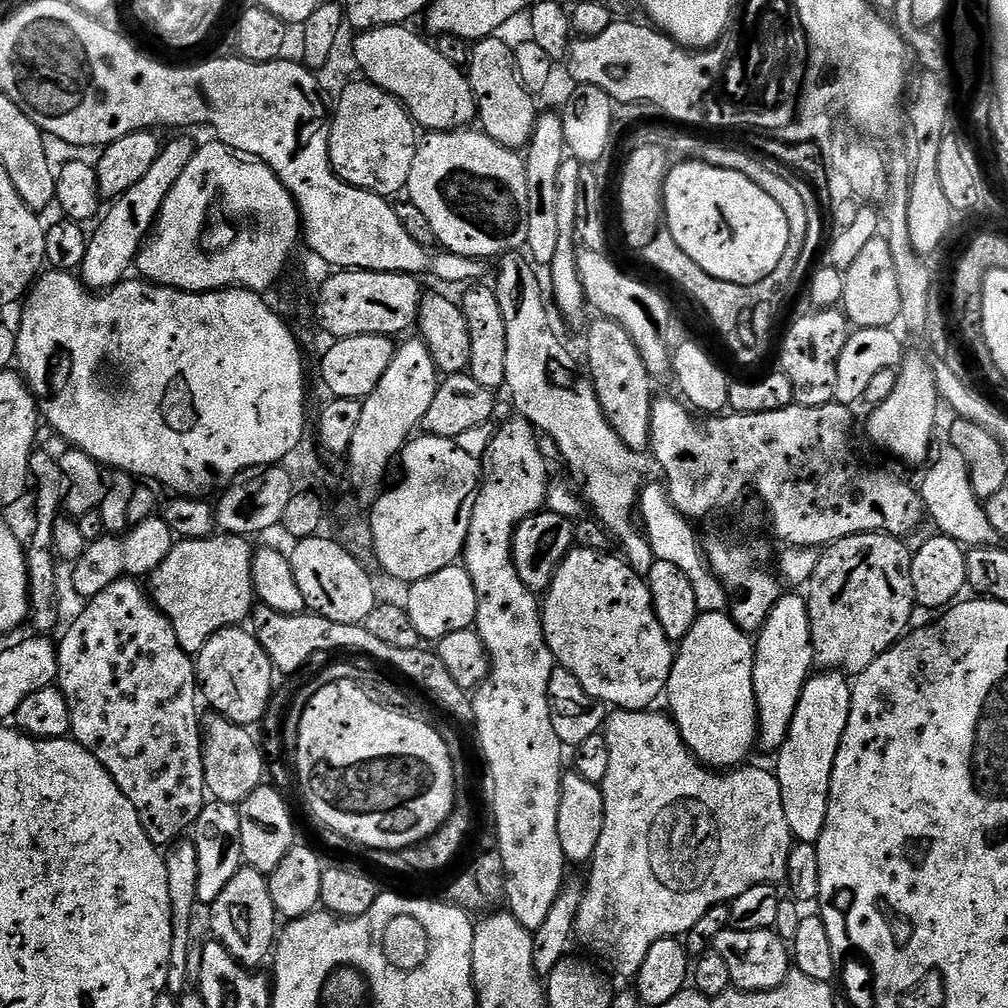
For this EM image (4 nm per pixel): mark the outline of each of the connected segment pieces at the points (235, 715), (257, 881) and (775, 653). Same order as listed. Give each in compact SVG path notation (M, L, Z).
M240 626L223 628L202 646L194 663L199 691L203 699L204 696L208 699L213 713L245 726L258 723L267 714L268 703L272 700L274 669L266 650L262 650L251 631Z
M241 866L238 874L222 889L222 894L210 906L212 912L212 933L214 939L249 970L267 965L278 939L278 917L274 898L270 898L268 876L247 866Z
M783 593L771 608L766 622L754 640L754 694L756 695L756 726L758 744L775 753L786 742L798 698L802 698L804 683L814 672L816 655L812 649L807 599L800 593Z

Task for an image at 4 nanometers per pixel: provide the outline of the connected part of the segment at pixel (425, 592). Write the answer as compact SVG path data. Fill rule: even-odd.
M459 563L438 570L438 574L430 574L430 578L414 582L407 592L406 607L410 614L410 622L414 622L414 630L418 630L421 641L435 642L446 638L446 634L466 630L476 623L478 594L474 590L470 574Z

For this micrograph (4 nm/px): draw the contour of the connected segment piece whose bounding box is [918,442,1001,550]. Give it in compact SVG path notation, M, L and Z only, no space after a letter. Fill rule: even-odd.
M944 442L944 445L938 448L935 449L930 463L923 469L924 477L921 478L920 484L918 483L927 519L936 523L935 531L939 535L957 540L965 549L991 548L999 545L1000 535L998 530L994 530L994 526L990 526L990 518L986 518L984 500L978 494L974 494L966 458L962 458L962 450L958 450L950 442Z

